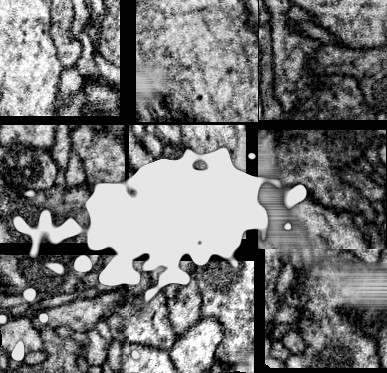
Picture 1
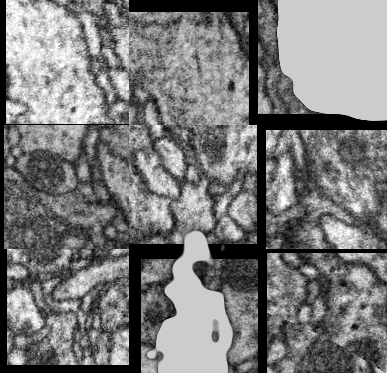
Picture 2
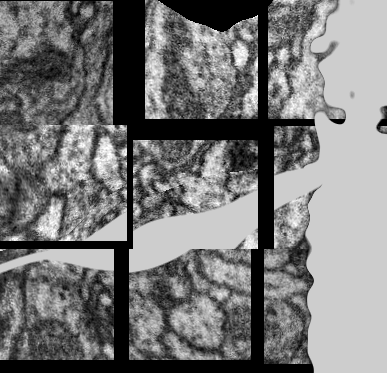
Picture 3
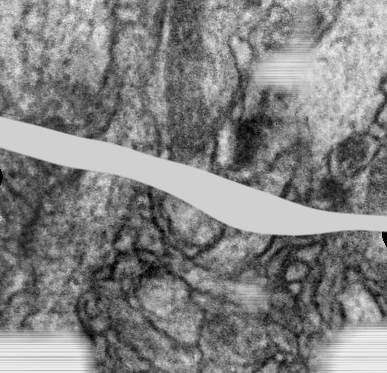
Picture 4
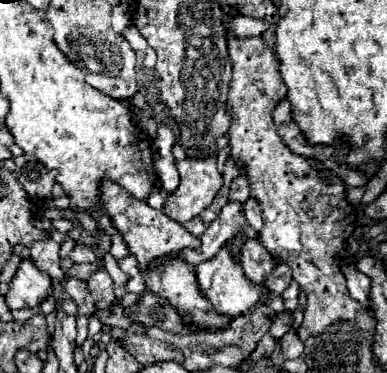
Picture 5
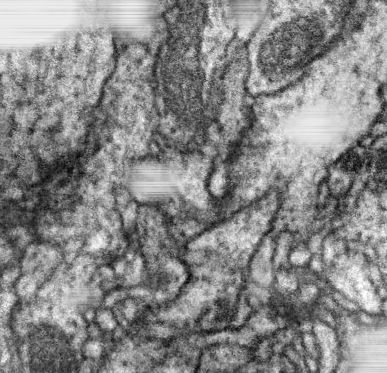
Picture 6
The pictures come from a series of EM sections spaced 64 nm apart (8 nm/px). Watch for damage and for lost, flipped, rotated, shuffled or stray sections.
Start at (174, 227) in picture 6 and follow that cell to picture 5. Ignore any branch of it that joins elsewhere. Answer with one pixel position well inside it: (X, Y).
(196, 227)

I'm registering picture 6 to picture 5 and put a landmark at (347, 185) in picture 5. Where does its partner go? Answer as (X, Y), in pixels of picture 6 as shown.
(40, 183)

